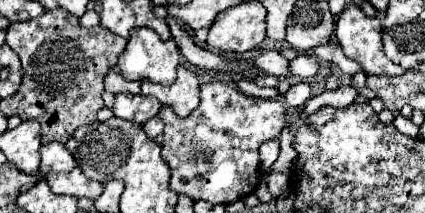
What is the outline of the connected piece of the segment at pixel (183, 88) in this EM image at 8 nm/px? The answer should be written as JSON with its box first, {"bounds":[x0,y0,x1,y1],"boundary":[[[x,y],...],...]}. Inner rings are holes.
{"bounds":[142,65,198,117],"boundary":[[[178,65],[178,77],[172,85],[142,81],[142,95],[156,97],[162,105],[168,105],[178,113],[178,117],[190,115],[194,107],[198,107],[198,79],[196,75],[186,69],[184,65]]]}

